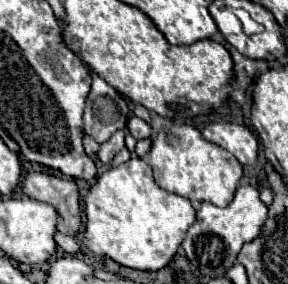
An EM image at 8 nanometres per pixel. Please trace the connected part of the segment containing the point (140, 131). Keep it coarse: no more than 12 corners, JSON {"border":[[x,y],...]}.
{"border":[[137,116],[129,118],[129,132],[137,138],[153,134],[151,124]]}

